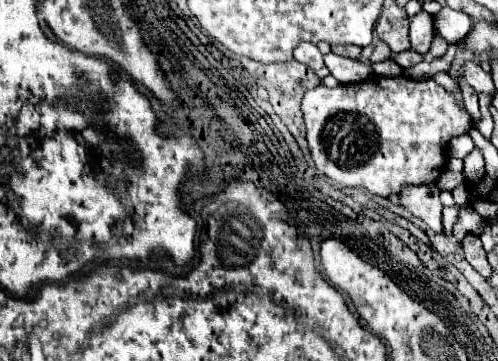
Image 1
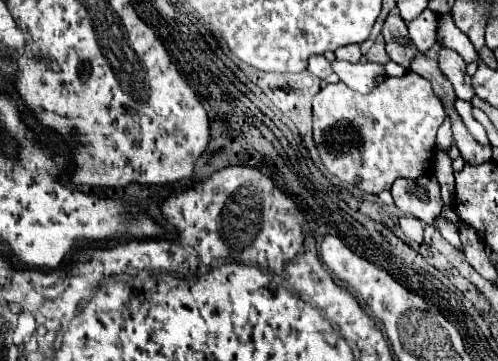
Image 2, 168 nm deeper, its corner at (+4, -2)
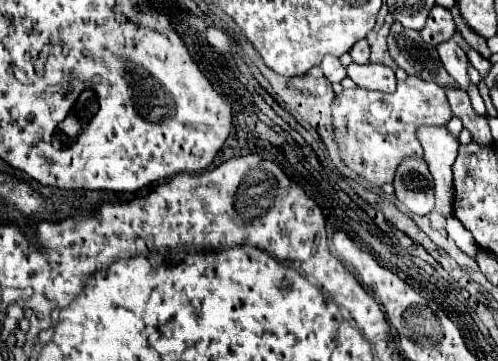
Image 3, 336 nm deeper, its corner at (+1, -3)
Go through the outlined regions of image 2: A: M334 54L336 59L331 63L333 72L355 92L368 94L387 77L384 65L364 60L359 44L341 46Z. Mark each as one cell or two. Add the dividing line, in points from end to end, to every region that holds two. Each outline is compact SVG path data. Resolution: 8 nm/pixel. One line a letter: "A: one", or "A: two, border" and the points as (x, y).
A: two, border (336, 59), (350, 62), (363, 60)

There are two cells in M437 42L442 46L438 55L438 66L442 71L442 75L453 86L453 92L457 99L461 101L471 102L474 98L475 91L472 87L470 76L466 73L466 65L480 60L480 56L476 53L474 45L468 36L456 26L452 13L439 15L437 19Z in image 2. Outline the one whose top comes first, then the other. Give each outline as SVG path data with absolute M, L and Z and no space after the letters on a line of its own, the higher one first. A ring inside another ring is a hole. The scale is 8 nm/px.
M452 13L439 15L437 19L437 42L444 49L457 52L466 62L466 65L480 60L474 45L468 36L456 26Z
M442 47L437 61L442 75L453 86L456 98L461 101L471 102L475 91L472 87L471 78L466 73L464 59L457 52Z

